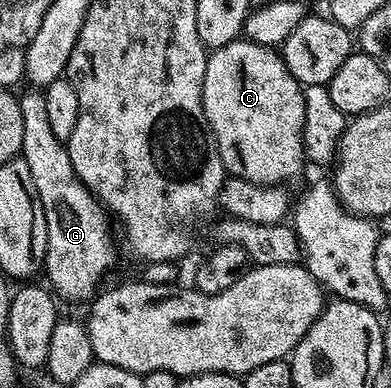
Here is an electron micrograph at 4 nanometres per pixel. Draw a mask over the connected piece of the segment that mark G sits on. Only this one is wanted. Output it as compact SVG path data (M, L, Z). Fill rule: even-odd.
M28 90L28 93L23 93L20 96L20 105L20 156L26 166L30 166L30 174L34 174L34 186L38 186L38 198L42 198L42 210L46 214L48 249L42 269L43 275L48 275L47 283L57 297L87 301L97 295L101 287L100 279L116 264L116 244L108 233L109 213L92 195L91 190L77 178L65 141L54 138L43 91Z

